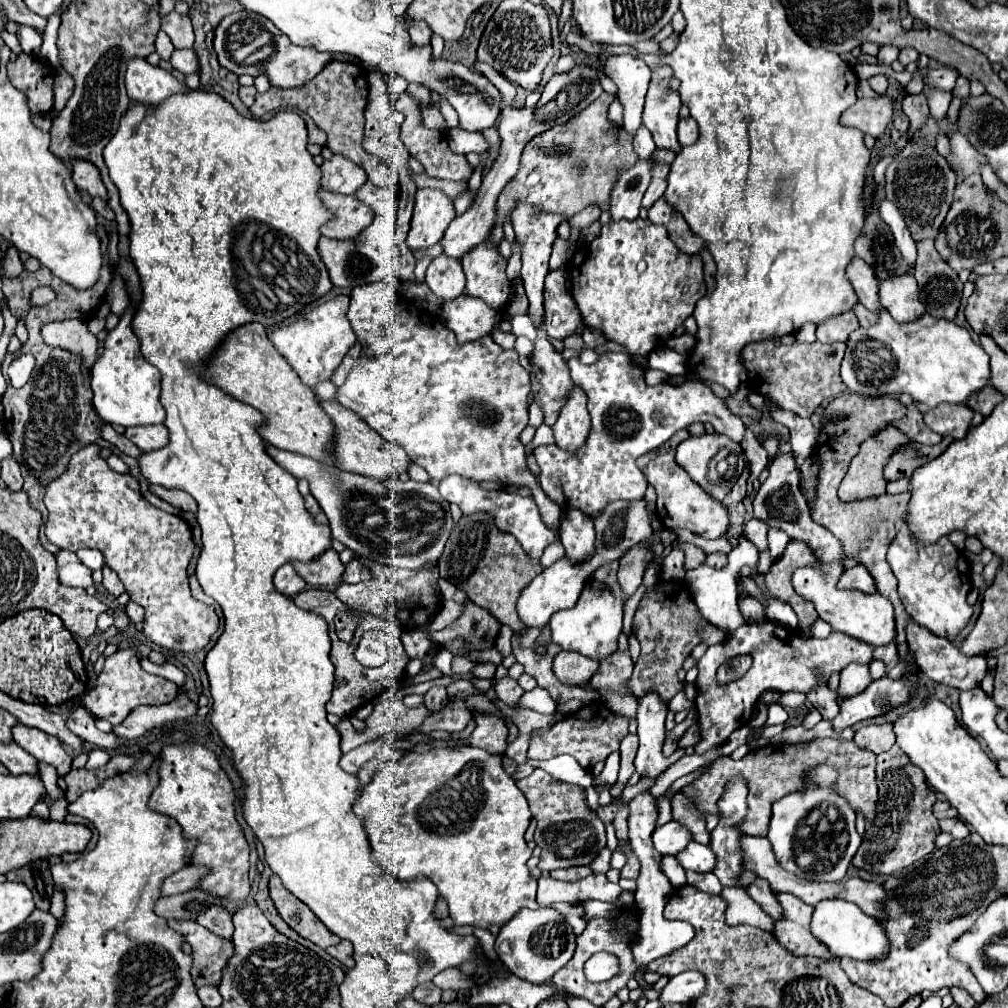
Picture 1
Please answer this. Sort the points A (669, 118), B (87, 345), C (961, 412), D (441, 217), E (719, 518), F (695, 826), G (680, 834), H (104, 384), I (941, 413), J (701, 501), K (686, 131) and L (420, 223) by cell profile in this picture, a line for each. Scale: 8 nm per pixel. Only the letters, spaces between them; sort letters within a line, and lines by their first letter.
A
B
C I
D L
E J
F
G
H
K

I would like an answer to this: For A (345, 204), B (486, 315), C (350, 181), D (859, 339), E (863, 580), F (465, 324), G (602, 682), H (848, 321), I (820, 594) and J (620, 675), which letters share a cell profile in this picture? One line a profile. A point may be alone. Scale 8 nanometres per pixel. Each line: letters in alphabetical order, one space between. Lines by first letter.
A
B F
C
D
E
G J
H
I

